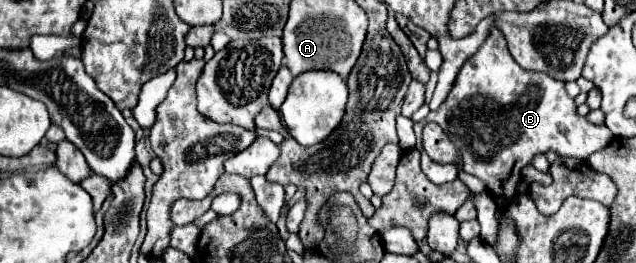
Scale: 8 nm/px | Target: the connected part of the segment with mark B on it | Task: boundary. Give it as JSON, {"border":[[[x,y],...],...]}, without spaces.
{"border":[[[490,31],[482,47],[460,67],[446,101],[436,111],[430,111],[426,121],[434,121],[446,131],[446,135],[460,153],[462,169],[466,173],[482,179],[490,195],[494,195],[496,199],[510,201],[516,195],[516,185],[520,183],[522,167],[530,165],[536,155],[554,151],[560,157],[574,157],[586,161],[588,155],[610,145],[614,133],[606,125],[594,125],[586,117],[580,117],[576,113],[576,103],[566,95],[562,81],[552,79],[544,73],[526,71],[512,59],[510,51],[500,51],[508,51],[506,39],[502,31]]]}

